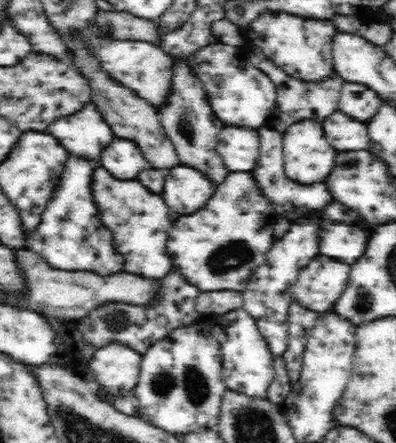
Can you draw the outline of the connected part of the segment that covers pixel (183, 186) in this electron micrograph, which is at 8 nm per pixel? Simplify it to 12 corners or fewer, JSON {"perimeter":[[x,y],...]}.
{"perimeter":[[168,170],[161,197],[172,212],[194,214],[216,191],[208,174]]}

